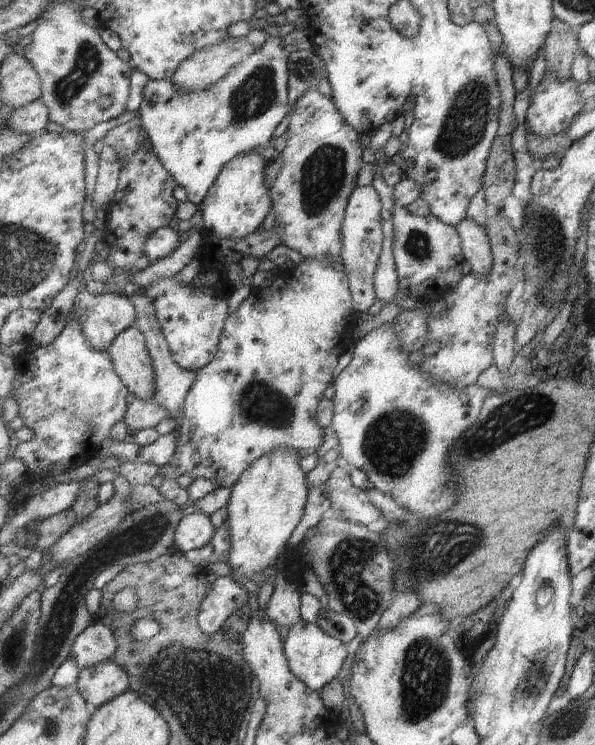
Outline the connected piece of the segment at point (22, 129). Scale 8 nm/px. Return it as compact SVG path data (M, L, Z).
M40 99L16 110L9 121L9 126L17 133L34 135L44 133L51 122L49 106Z

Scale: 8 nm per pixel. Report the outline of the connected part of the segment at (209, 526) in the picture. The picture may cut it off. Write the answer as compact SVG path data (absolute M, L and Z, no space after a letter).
M195 512L186 515L176 531L176 549L185 553L213 542L217 528L210 515Z

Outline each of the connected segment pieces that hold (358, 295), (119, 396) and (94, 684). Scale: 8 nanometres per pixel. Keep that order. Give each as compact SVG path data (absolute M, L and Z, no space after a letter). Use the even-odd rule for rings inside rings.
M373 185L359 186L351 196L347 208L347 219L343 228L343 260L351 282L355 307L359 313L370 312L376 304L376 275L384 250L385 232L383 229L383 200Z
M73 317L68 319L68 323L61 334L55 339L53 343L49 345L36 345L35 343L31 343L27 350L22 353L20 352L17 359L17 377L16 384L13 390L12 398L14 398L18 405L20 406L20 414L25 421L26 426L33 428L36 431L36 438L34 440L22 443L16 442L14 446L14 458L20 458L27 466L26 474L38 475L38 478L41 478L41 490L44 490L46 486L50 486L45 484L46 478L48 476L56 475L56 474L64 474L64 472L69 472L72 469L78 468L78 466L88 462L88 460L92 460L92 458L96 458L96 456L100 457L101 448L110 434L112 434L112 430L114 430L114 426L118 424L118 422L122 422L127 418L128 412L128 394L130 394L128 385L123 381L123 377L119 375L117 368L115 367L115 362L112 358L110 350L105 351L104 349L98 348L87 335L85 331L84 323L77 321Z
M115 660L106 661L84 669L77 688L97 709L132 690L131 676Z

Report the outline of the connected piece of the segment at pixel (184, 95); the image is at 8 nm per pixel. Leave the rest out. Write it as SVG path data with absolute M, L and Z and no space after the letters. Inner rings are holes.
M270 36L268 42L254 54L235 66L231 73L214 87L196 92L179 89L172 78L152 79L147 86L145 99L139 112L143 128L149 135L156 154L180 185L189 192L189 200L197 205L204 202L215 186L223 168L243 152L253 151L276 138L279 126L292 113L290 99L291 52L286 50L282 36Z

